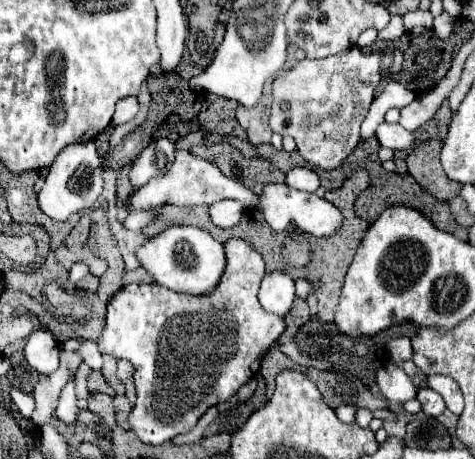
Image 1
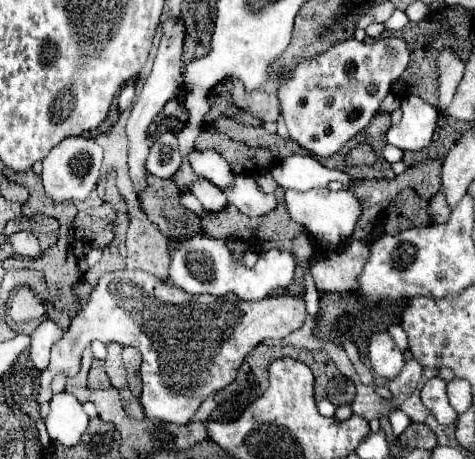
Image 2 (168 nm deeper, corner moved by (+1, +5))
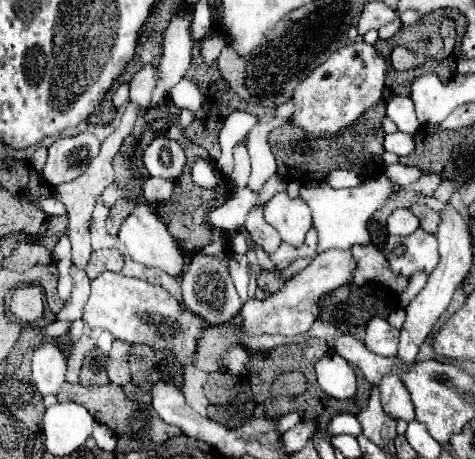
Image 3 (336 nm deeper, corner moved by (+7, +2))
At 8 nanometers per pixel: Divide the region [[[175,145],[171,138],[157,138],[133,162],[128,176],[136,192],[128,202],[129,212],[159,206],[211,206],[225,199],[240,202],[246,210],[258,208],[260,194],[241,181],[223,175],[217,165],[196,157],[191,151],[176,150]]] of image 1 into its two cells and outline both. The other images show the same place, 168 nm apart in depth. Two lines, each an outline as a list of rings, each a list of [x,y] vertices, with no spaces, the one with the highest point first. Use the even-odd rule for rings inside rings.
[[[157,138],[149,146],[142,149],[137,160],[133,162],[129,172],[129,180],[133,187],[140,188],[151,179],[169,171],[176,156],[176,143],[171,138]]]
[[[179,149],[176,150],[175,160],[169,171],[151,179],[145,186],[136,188],[136,192],[128,202],[128,211],[134,212],[159,206],[211,206],[225,199],[240,202],[246,210],[250,210],[258,208],[260,194],[246,187],[241,181],[223,175],[217,165],[196,157],[189,150]]]

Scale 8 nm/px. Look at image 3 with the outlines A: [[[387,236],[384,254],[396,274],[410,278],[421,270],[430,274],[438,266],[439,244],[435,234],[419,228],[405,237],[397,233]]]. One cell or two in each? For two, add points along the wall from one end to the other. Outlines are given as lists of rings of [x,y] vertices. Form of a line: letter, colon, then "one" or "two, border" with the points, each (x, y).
A: one

